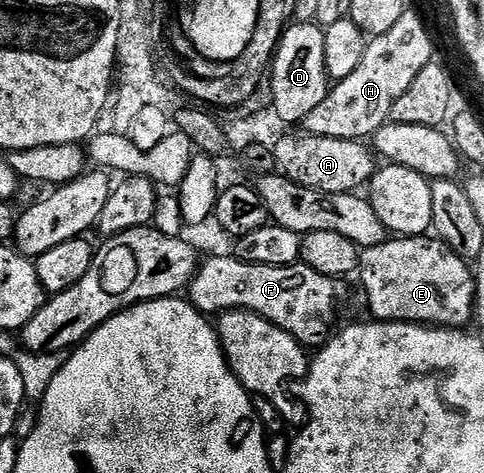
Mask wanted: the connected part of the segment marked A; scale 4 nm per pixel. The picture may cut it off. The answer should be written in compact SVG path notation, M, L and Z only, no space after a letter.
M300 135L285 136L278 144L272 145L277 163L276 171L291 182L324 192L356 193L368 185L379 167L375 153L368 143L343 138Z

